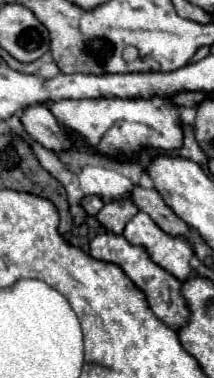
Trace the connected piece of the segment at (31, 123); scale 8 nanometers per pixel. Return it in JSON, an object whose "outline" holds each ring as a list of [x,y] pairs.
{"outline":[[[32,104],[24,108],[22,116],[24,130],[32,136],[32,140],[40,142],[48,150],[66,150],[70,146],[64,130],[58,126],[56,118],[44,104]]]}

